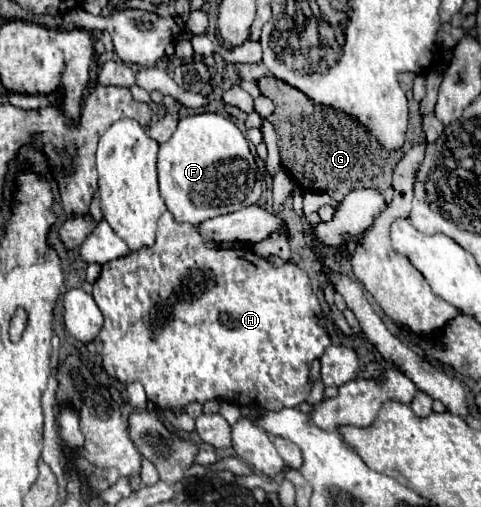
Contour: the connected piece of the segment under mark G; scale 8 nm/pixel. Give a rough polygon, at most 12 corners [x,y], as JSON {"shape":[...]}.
{"shape":[[273,76],[281,164],[343,200],[391,188],[403,150]]}

